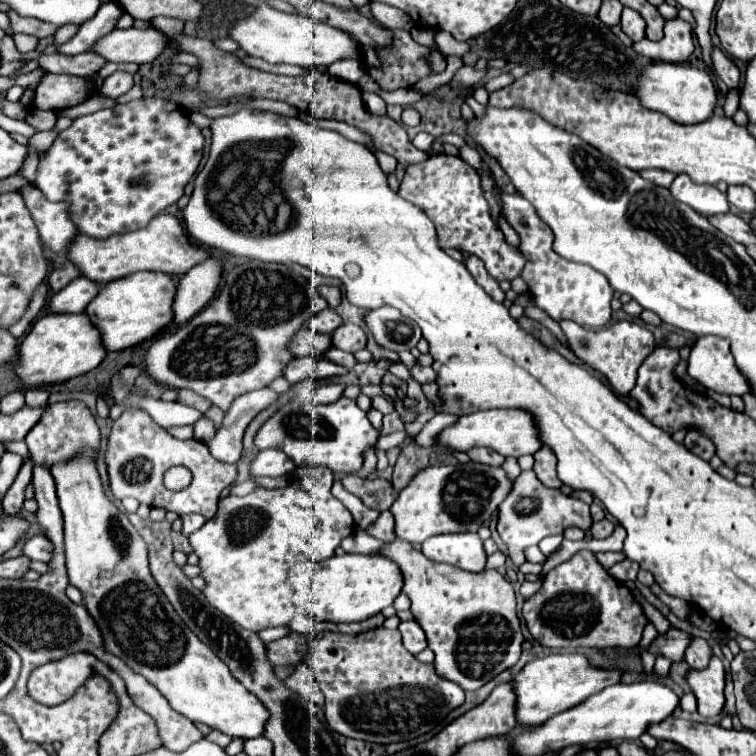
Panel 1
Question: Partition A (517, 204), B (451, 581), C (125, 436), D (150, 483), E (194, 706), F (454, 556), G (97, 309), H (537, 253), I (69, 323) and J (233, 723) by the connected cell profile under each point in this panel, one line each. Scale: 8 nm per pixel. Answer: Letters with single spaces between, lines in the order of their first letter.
A H
B
C D
E J
F
G
I

